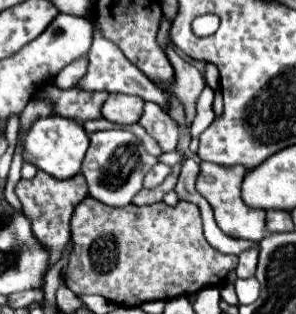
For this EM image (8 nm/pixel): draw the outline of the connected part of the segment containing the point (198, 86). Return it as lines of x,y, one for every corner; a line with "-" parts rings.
172,45
168,47
166,55
168,55
168,61
172,63
174,79
172,79
172,83
164,83
162,87
166,87
172,95
176,95
184,103
186,117
188,117
188,121
192,121
194,115
196,115
196,99
204,89
204,79
202,79
200,71
192,63
182,59
174,51

